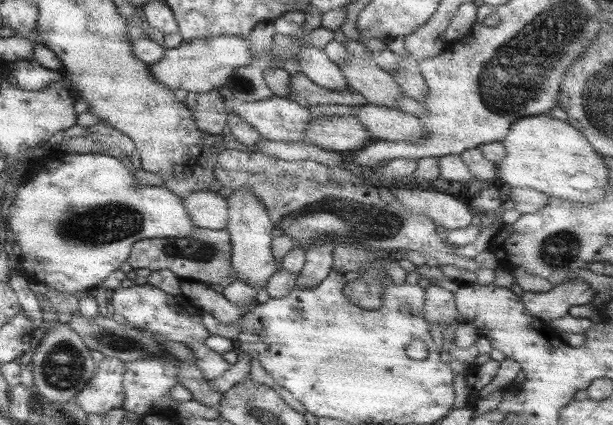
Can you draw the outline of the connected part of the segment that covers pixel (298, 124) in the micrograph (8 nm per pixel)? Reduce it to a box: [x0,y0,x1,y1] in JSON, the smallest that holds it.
[224,95,315,142]

